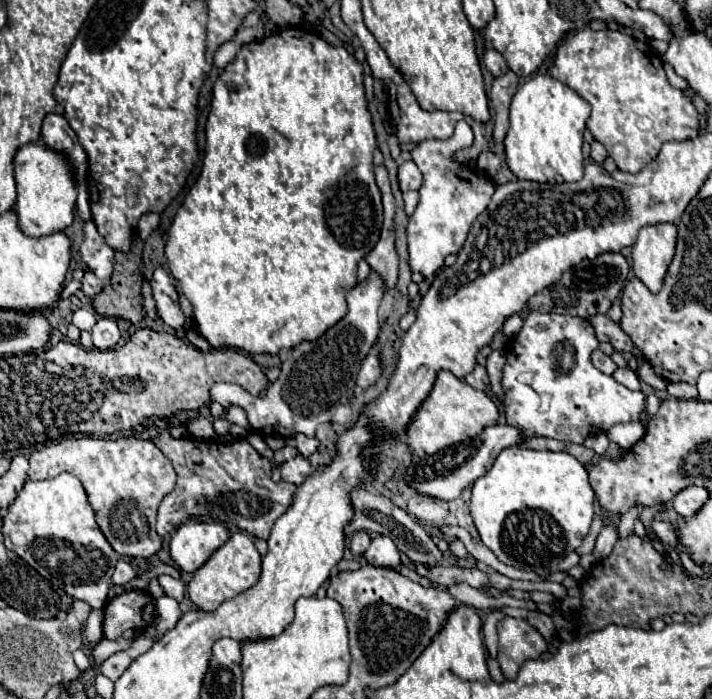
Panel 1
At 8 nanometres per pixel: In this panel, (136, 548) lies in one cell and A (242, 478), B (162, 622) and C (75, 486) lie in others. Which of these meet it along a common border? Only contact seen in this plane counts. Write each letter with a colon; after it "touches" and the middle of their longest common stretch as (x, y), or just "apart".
A: touches (167, 493)
B: apart
C: touches (88, 501)

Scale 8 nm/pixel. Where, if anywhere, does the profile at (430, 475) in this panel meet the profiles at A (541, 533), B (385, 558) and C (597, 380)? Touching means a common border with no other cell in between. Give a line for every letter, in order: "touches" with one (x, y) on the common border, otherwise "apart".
A: touches (493, 461)
B: apart
C: touches (516, 428)

